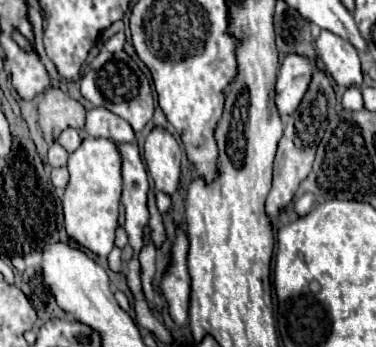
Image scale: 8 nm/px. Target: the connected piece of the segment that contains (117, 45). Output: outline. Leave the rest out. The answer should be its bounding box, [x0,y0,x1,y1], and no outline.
[104,31,126,53]

